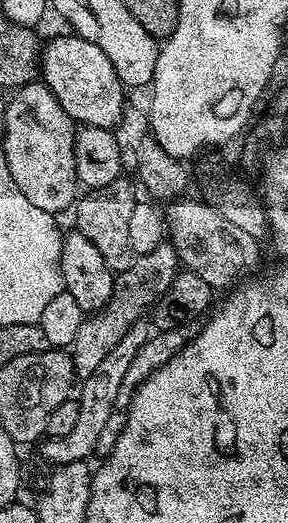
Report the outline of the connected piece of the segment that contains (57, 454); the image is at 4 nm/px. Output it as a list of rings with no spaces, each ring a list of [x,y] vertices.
[[[142,320],[131,324],[131,328],[127,328],[127,336],[123,336],[123,340],[119,340],[119,344],[115,344],[115,348],[111,348],[110,354],[99,363],[99,368],[95,368],[95,372],[91,372],[91,376],[80,383],[79,421],[72,429],[71,436],[46,437],[40,443],[42,456],[47,461],[53,462],[54,467],[65,466],[69,462],[80,462],[93,454],[102,429],[107,425],[107,419],[111,417],[111,408],[115,404],[116,394],[119,393],[119,384],[123,384],[123,380],[130,377],[135,352],[139,352],[139,348],[143,348],[150,333],[151,326],[148,321]]]

